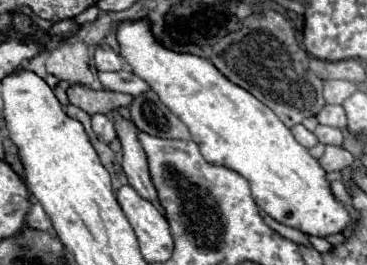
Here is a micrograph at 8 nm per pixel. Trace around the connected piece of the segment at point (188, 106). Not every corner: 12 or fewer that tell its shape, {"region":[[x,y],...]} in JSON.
{"region":[[117,29],[121,57],[277,223],[351,223],[319,161],[207,59]]}

